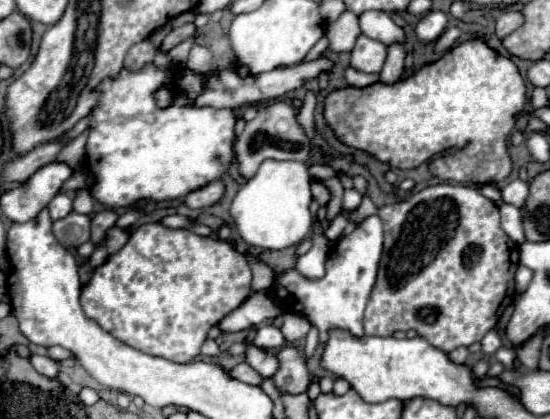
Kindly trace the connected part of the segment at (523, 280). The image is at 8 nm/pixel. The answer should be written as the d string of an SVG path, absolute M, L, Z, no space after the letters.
M518 266L514 280L516 280L516 292L524 292L524 288L526 288L526 286L530 284L530 280L532 280L532 270L526 268L526 266Z

